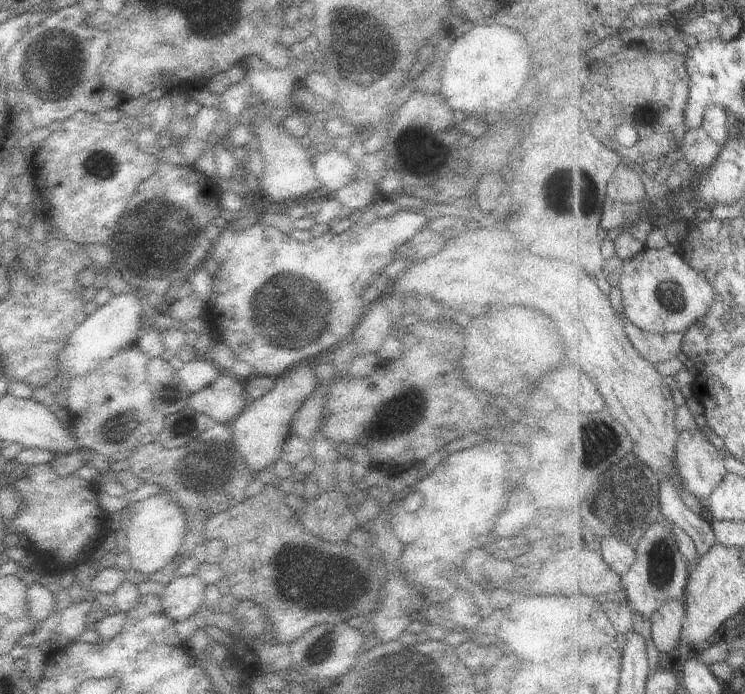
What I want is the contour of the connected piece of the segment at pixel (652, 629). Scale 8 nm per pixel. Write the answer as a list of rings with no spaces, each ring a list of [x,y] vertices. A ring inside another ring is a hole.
[[[682,600],[664,602],[647,623],[651,641],[658,652],[667,660],[677,648],[681,650],[684,632],[686,604]]]

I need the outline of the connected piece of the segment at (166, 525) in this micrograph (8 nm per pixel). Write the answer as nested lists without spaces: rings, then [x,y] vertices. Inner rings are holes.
[[[159,493],[148,495],[144,500],[133,504],[129,517],[125,520],[124,543],[126,553],[131,558],[132,567],[142,574],[152,574],[162,570],[180,553],[186,538],[186,518],[180,510],[182,506],[176,498]]]

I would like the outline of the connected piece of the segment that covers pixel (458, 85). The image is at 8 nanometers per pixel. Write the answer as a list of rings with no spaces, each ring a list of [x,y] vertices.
[[[474,26],[472,30],[460,33],[454,31],[450,50],[441,55],[444,68],[440,74],[440,96],[452,110],[462,110],[468,115],[486,114],[490,110],[504,110],[528,84],[530,48],[522,34],[504,26]]]

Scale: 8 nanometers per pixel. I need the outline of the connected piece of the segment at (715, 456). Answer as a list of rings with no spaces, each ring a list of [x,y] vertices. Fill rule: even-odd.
[[[686,430],[681,433],[681,442],[678,445],[678,478],[684,482],[684,490],[708,503],[713,492],[729,474],[726,469],[726,457],[726,452],[716,448],[708,440],[708,430]]]

